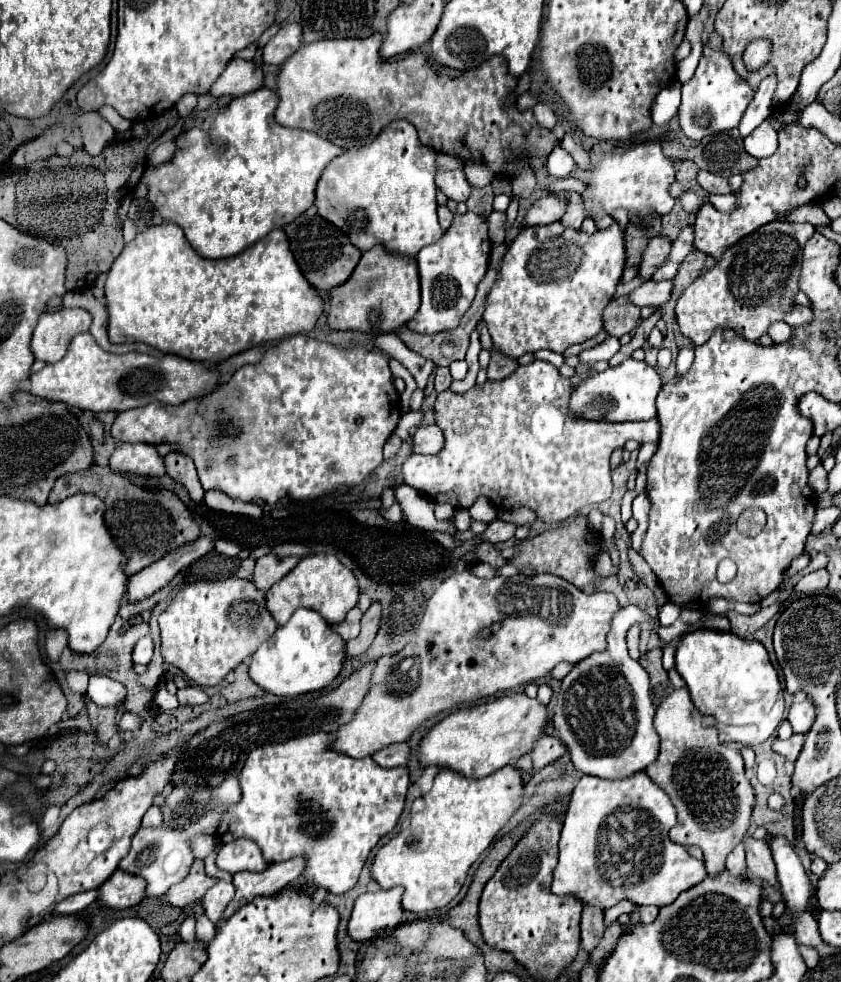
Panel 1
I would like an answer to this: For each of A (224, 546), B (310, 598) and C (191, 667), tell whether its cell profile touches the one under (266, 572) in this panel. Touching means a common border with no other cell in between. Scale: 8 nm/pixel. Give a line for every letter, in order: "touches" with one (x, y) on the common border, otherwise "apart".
A: apart
B: touches (283, 576)
C: touches (255, 586)

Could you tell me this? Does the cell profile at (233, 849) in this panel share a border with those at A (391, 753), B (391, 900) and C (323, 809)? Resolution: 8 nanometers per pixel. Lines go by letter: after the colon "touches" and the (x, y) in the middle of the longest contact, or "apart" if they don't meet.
A: apart
B: apart
C: touches (254, 842)

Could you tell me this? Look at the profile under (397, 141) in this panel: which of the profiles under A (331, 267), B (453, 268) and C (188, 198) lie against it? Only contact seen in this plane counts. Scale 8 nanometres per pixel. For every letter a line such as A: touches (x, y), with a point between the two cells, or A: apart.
A: touches (342, 231)
B: touches (431, 244)
C: touches (322, 172)

